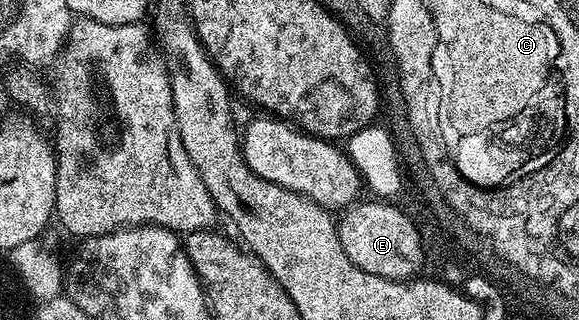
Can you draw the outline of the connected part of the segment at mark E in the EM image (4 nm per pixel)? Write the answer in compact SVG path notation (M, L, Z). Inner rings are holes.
M384 199L361 200L343 210L338 221L338 232L346 255L362 271L385 277L391 281L406 281L417 276L416 273L426 265L423 244L419 231L409 219L403 208L390 205ZM364 201L364 202L363 202ZM361 204L361 205L360 205Z

